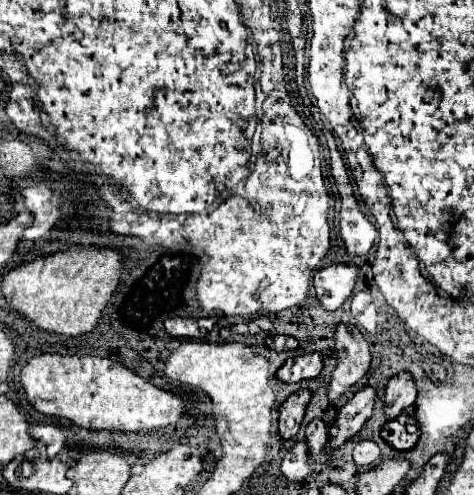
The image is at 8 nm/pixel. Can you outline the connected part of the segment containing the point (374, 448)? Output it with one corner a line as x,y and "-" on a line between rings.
359,441
353,449
353,461
361,467
367,467
367,465
373,465
375,461
381,459
381,449
377,443
373,441

